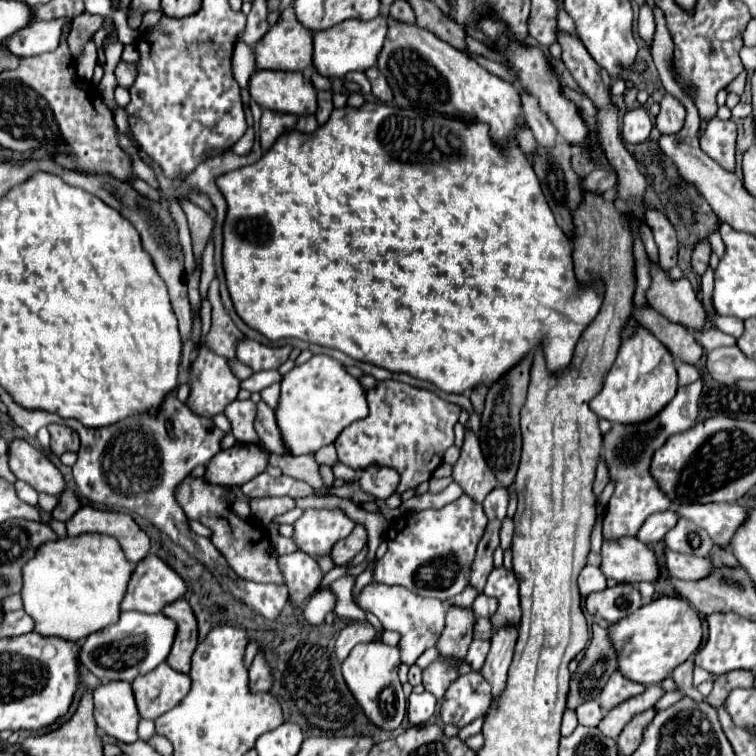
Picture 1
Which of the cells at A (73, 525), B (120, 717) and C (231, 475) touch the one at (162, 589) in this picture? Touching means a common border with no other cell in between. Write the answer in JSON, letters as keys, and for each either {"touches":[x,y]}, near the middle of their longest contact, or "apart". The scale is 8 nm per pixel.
{"A":{"touches":[141,559]},"B":"apart","C":"apart"}

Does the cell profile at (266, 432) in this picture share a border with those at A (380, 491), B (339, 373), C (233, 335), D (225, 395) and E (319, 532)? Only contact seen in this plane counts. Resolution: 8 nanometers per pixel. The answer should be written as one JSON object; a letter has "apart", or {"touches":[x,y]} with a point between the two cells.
{"A":"apart","B":{"touches":[282,434]},"C":"apart","D":"apart","E":"apart"}

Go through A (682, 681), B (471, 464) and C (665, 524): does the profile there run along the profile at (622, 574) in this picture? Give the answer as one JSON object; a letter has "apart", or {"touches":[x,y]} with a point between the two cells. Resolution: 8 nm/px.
{"A":"apart","B":"apart","C":{"touches":[640,541]}}

